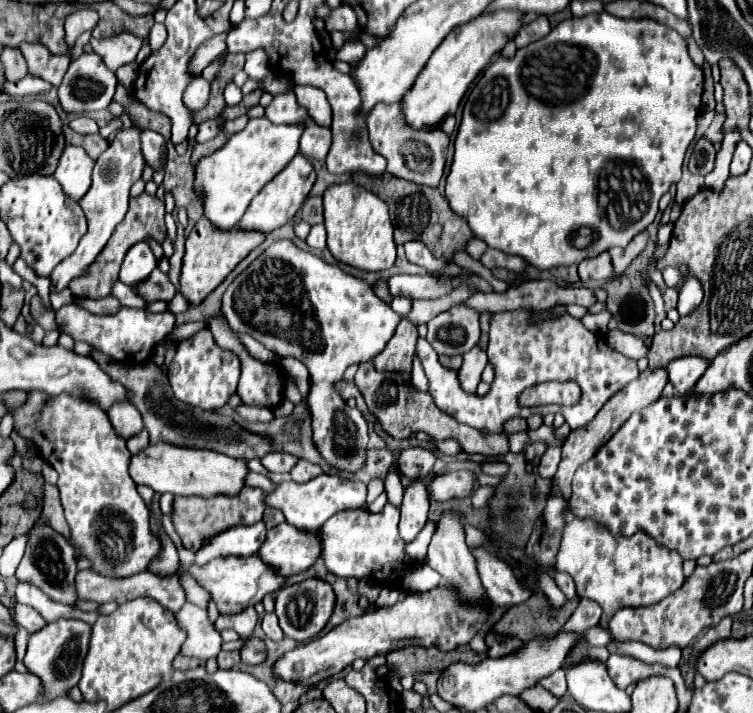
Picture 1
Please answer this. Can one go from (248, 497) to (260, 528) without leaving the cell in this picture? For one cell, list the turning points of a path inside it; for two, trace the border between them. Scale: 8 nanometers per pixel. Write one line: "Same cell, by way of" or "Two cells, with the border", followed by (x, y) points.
Two cells, with the border (195, 550), (203, 546), (205, 540), (208, 540), (216, 533), (224, 532), (226, 529), (236, 525), (253, 525), (263, 520)

